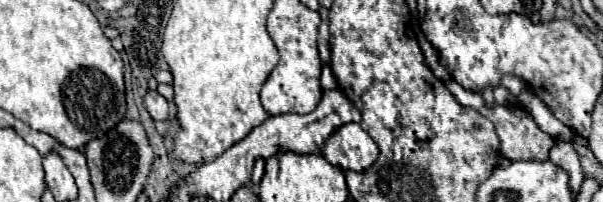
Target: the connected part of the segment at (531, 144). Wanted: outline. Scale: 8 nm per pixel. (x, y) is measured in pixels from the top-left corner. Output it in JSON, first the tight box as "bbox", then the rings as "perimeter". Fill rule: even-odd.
{"bbox":[445,80,555,160],"perimeter":[[[447,80],[445,86],[449,88],[449,92],[455,96],[455,100],[461,106],[475,108],[477,112],[481,112],[485,118],[489,118],[495,124],[495,132],[497,132],[497,136],[501,140],[499,150],[501,150],[501,154],[505,158],[509,158],[509,160],[545,160],[547,158],[549,148],[555,144],[555,140],[549,134],[545,134],[545,132],[539,130],[539,126],[535,124],[535,120],[531,118],[531,114],[527,110],[523,110],[521,106],[493,106],[493,108],[487,108],[483,104],[481,94],[463,90],[455,80]]]}

